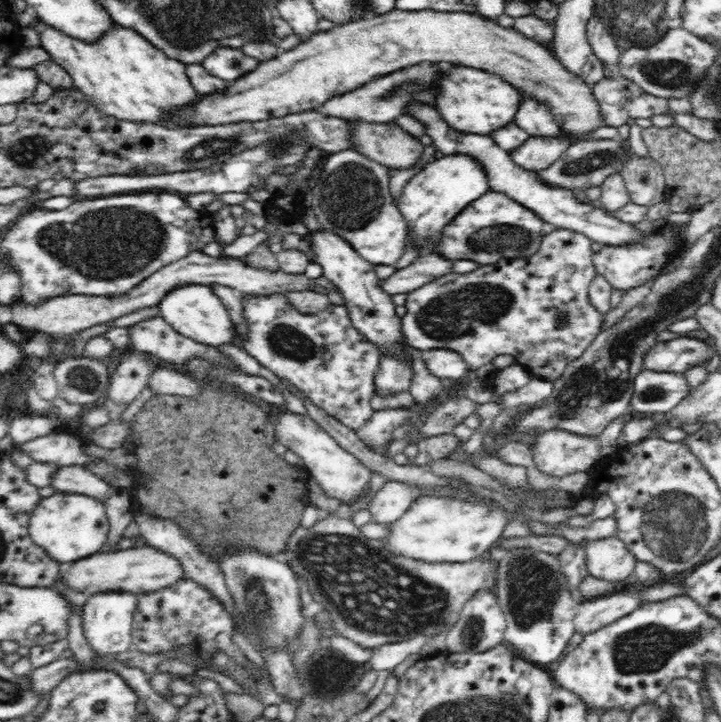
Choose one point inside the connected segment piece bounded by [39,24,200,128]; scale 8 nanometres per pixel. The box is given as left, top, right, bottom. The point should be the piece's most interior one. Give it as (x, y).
(124, 75)

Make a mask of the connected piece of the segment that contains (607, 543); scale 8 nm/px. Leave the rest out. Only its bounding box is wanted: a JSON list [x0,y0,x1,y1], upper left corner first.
[584,536,638,582]

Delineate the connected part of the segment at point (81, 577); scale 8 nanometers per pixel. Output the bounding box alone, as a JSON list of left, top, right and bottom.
[59,546,183,595]

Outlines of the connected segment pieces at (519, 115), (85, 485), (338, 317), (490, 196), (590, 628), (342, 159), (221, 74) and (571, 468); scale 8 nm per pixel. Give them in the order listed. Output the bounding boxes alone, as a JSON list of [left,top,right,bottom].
[[515,91,563,136],[51,465,115,503],[232,293,381,431],[432,190,544,265],[575,592,642,634],[310,148,407,265],[201,47,260,82],[529,429,601,478]]

